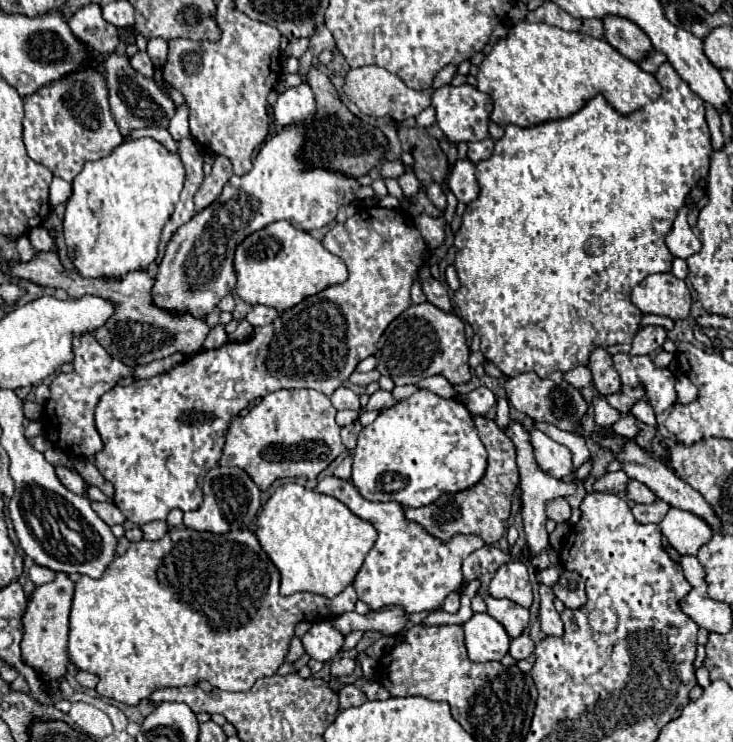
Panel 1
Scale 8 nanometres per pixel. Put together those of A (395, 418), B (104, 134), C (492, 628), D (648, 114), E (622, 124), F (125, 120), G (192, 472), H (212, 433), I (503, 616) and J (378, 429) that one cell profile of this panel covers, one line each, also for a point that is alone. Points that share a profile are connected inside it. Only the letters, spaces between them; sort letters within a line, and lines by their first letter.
A J
B
C
D E
F
G H
I

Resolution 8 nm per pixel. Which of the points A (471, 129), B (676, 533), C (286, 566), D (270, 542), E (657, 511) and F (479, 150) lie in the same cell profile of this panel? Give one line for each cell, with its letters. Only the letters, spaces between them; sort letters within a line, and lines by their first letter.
A
B
C D
E
F

